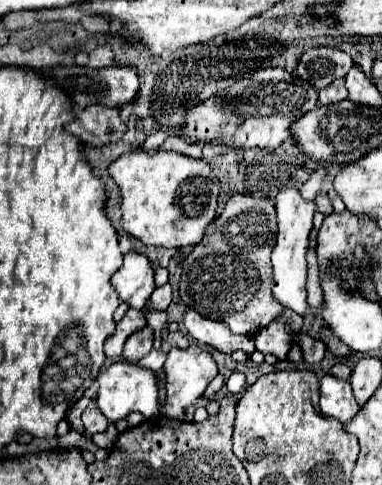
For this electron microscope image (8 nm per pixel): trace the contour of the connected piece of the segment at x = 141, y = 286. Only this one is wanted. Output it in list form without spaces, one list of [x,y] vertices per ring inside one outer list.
[[[139,252],[125,254],[125,262],[113,274],[111,282],[123,302],[135,310],[141,310],[155,290],[151,260]]]

